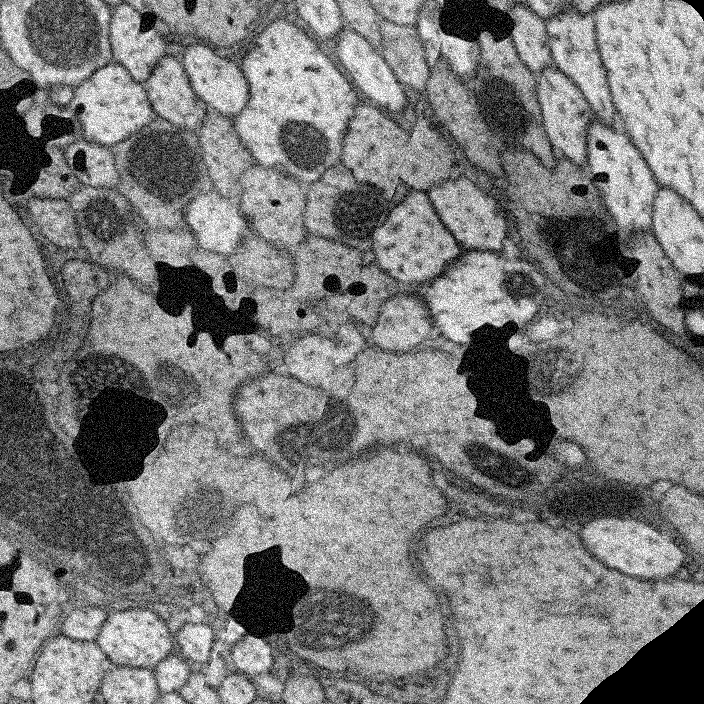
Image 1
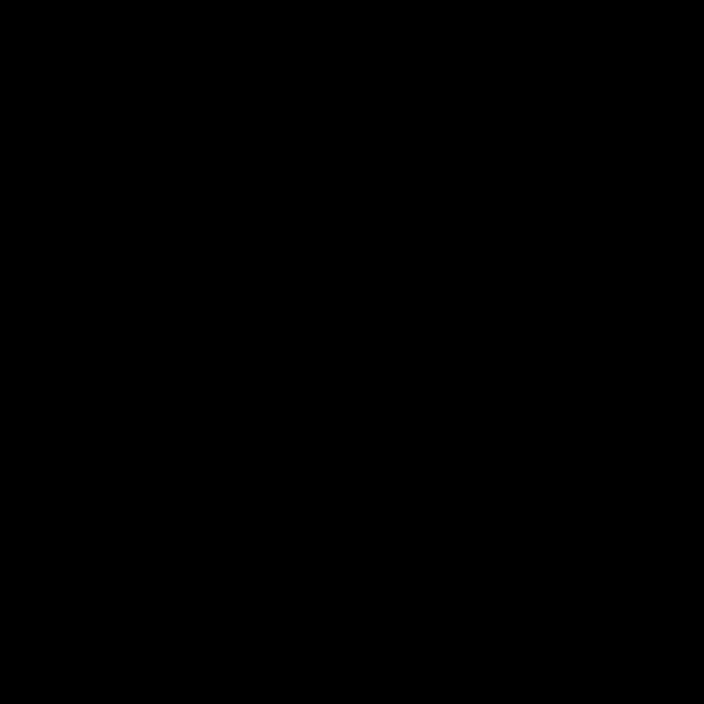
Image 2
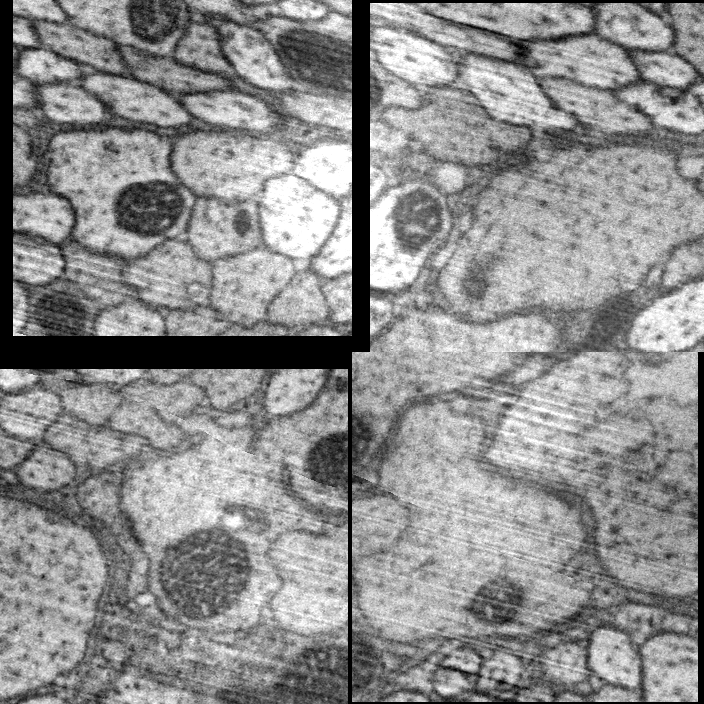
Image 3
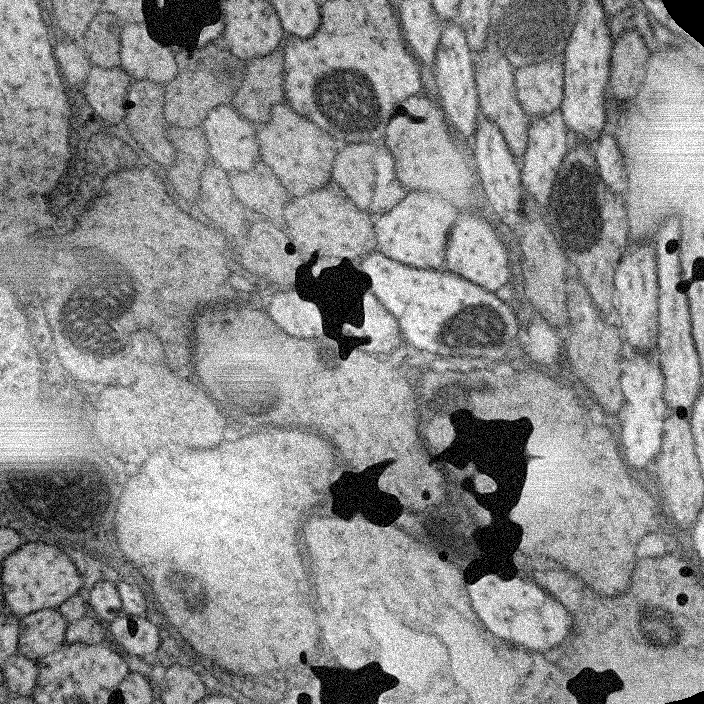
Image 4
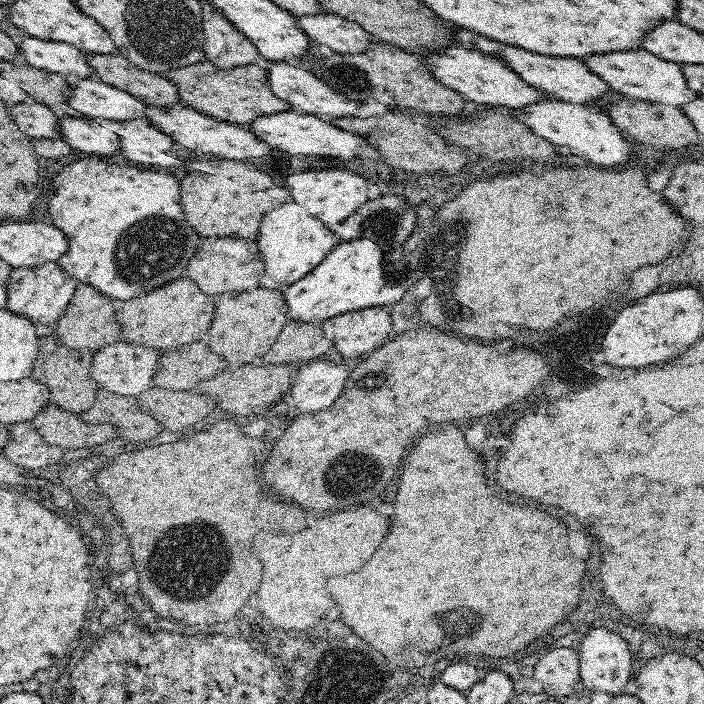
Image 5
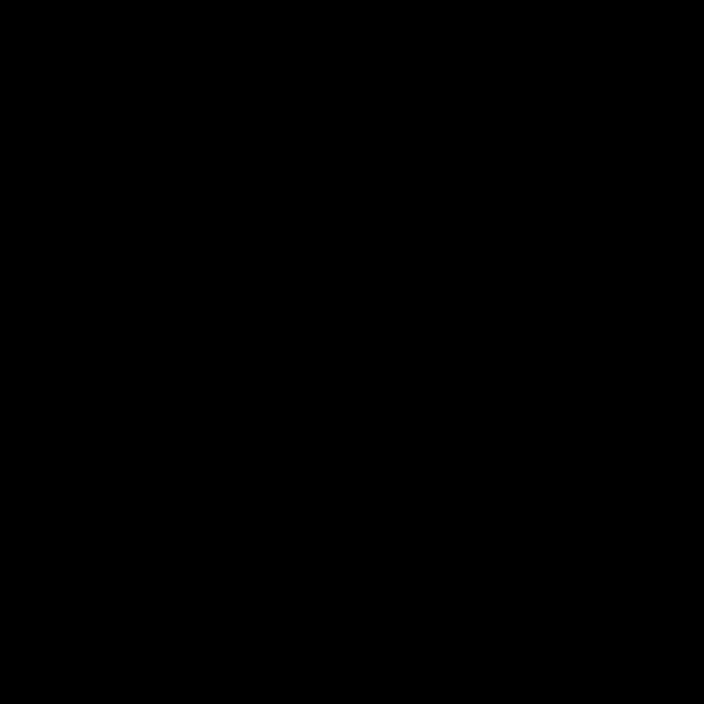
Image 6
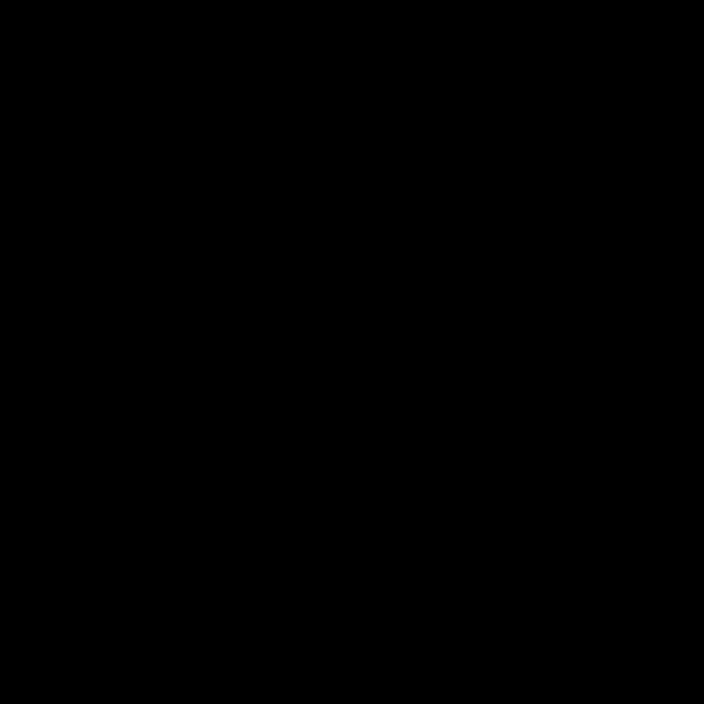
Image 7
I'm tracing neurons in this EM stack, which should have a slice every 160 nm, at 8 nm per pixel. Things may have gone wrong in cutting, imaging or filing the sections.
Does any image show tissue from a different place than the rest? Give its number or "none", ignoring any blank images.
none

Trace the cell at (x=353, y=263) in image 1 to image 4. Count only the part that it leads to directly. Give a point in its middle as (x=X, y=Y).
(x=323, y=223)

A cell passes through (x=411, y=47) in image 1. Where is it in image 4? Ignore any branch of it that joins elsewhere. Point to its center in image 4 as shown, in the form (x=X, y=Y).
(x=540, y=87)

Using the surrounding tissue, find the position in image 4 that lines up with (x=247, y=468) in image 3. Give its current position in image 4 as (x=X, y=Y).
(x=206, y=278)

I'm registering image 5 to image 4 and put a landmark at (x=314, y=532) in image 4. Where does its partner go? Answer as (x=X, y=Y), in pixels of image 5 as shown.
(x=521, y=477)

